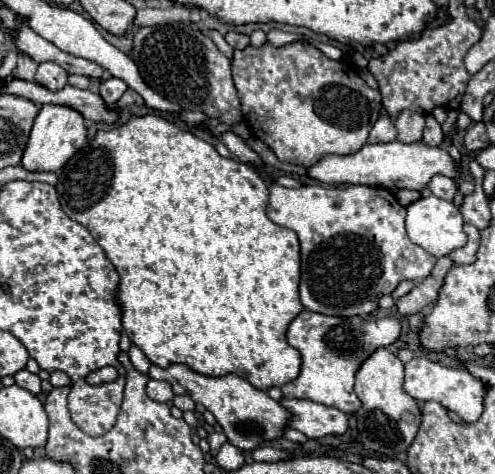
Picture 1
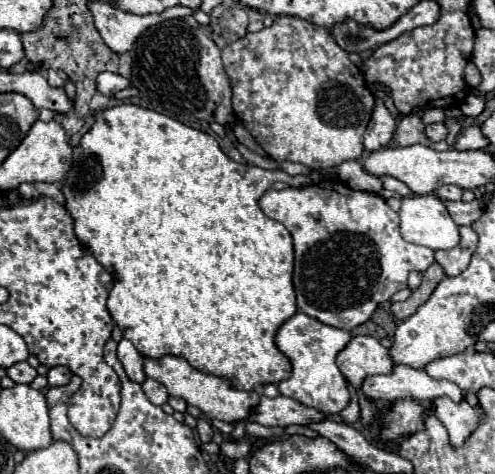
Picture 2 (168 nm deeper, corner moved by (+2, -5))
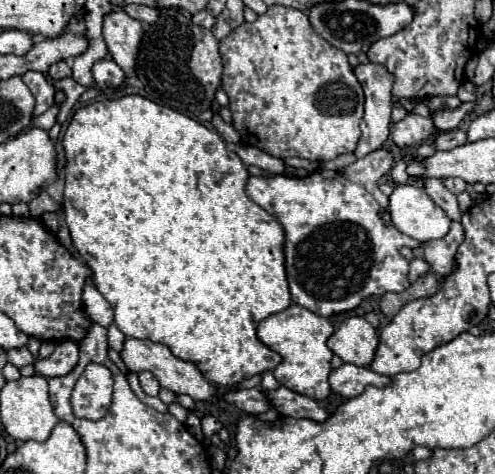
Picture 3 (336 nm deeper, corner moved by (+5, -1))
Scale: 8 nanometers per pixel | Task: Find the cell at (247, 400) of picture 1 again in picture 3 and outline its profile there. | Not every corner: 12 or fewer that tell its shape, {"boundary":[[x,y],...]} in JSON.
{"boundary":[[127,338],[121,358],[193,400],[217,402],[217,388],[165,344]]}

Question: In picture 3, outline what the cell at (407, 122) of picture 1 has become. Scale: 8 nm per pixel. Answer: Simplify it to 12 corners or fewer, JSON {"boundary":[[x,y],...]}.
{"boundary":[[407,114],[391,126],[399,148],[423,144],[435,134],[431,118]]}

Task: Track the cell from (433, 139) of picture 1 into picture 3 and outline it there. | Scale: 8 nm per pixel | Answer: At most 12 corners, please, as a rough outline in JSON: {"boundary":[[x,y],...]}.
{"boundary":[[473,103],[461,104],[457,110],[437,112],[433,124],[437,132],[449,132],[459,126]]}

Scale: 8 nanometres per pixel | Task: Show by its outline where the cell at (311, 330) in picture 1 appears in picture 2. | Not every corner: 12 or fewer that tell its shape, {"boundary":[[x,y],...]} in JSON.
{"boundary":[[296,312],[276,332],[280,394],[326,416],[350,392],[334,360],[350,332]]}

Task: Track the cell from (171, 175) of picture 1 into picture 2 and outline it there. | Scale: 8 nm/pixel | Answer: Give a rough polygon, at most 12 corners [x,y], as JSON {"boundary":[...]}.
{"boundary":[[154,110],[94,114],[62,182],[148,358],[292,374],[308,186]]}

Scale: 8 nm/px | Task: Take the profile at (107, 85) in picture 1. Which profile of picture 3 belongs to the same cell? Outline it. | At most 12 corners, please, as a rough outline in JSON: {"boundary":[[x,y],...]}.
{"boundary":[[105,58],[93,66],[99,88],[117,88],[125,72]]}

